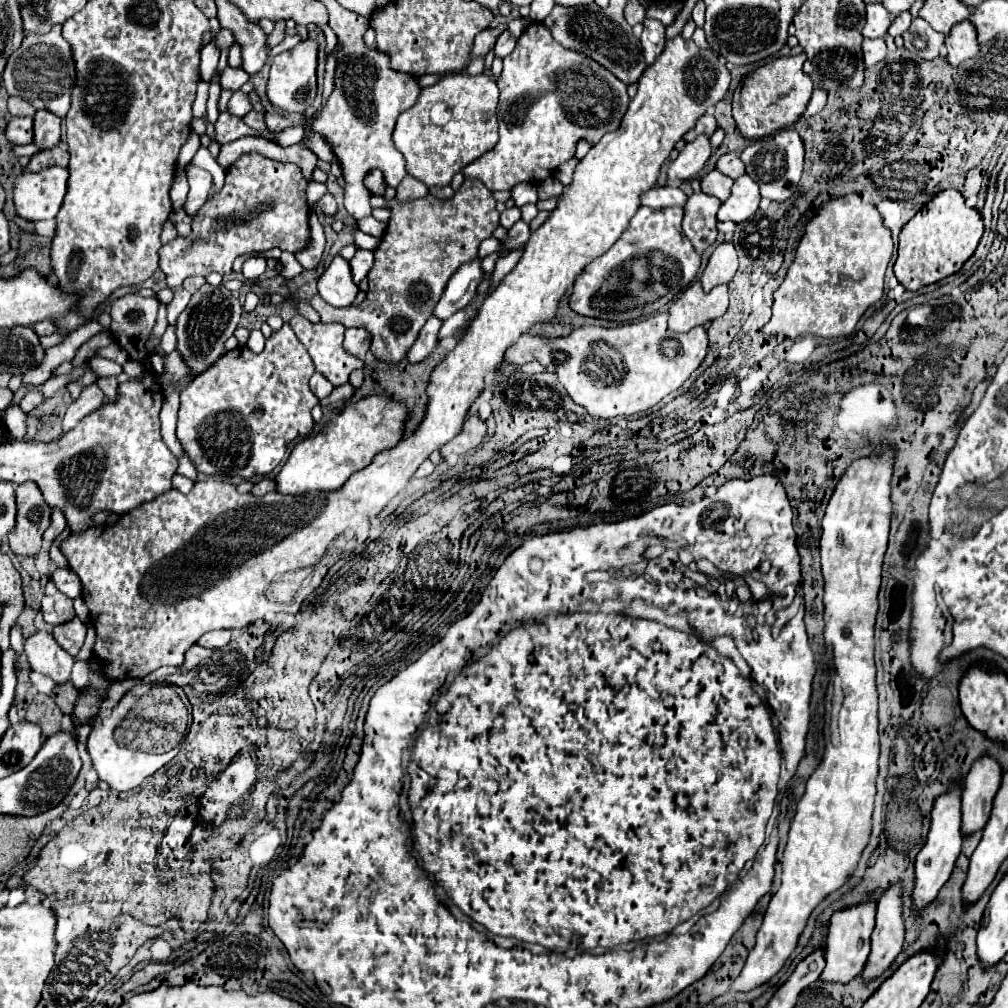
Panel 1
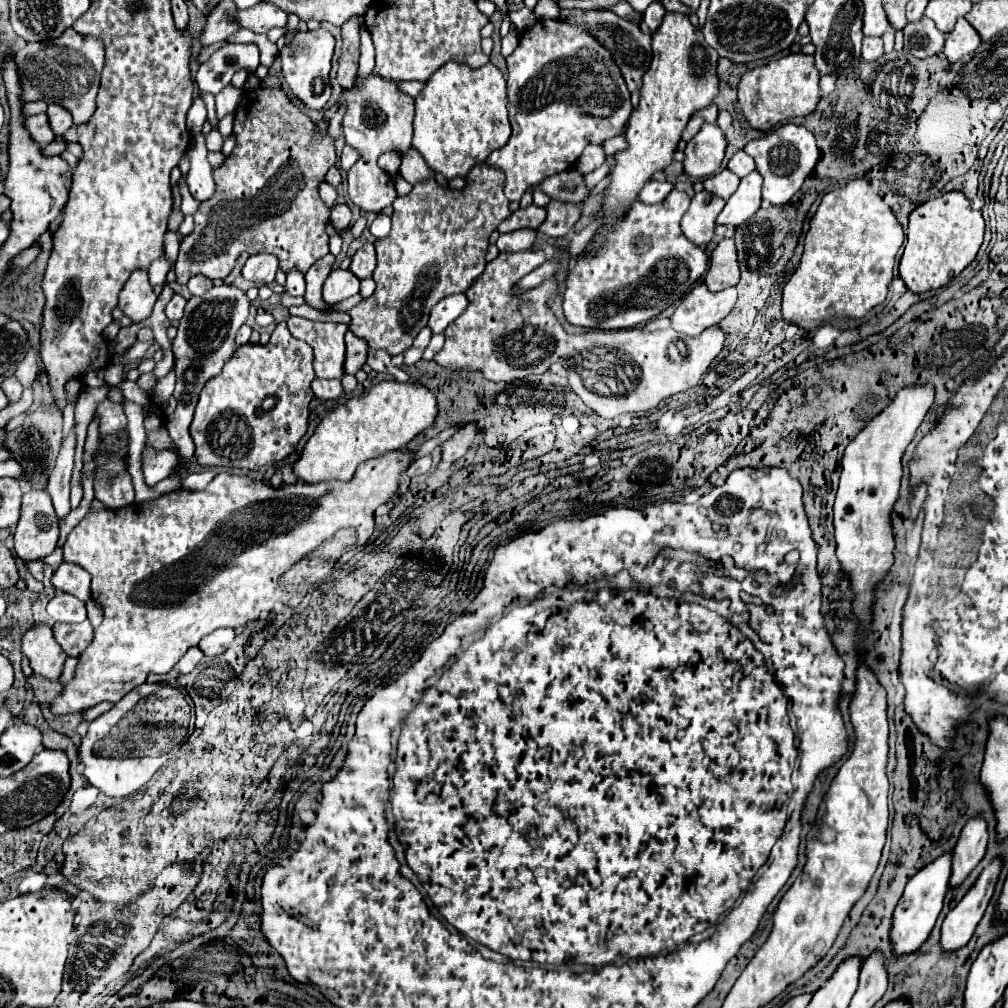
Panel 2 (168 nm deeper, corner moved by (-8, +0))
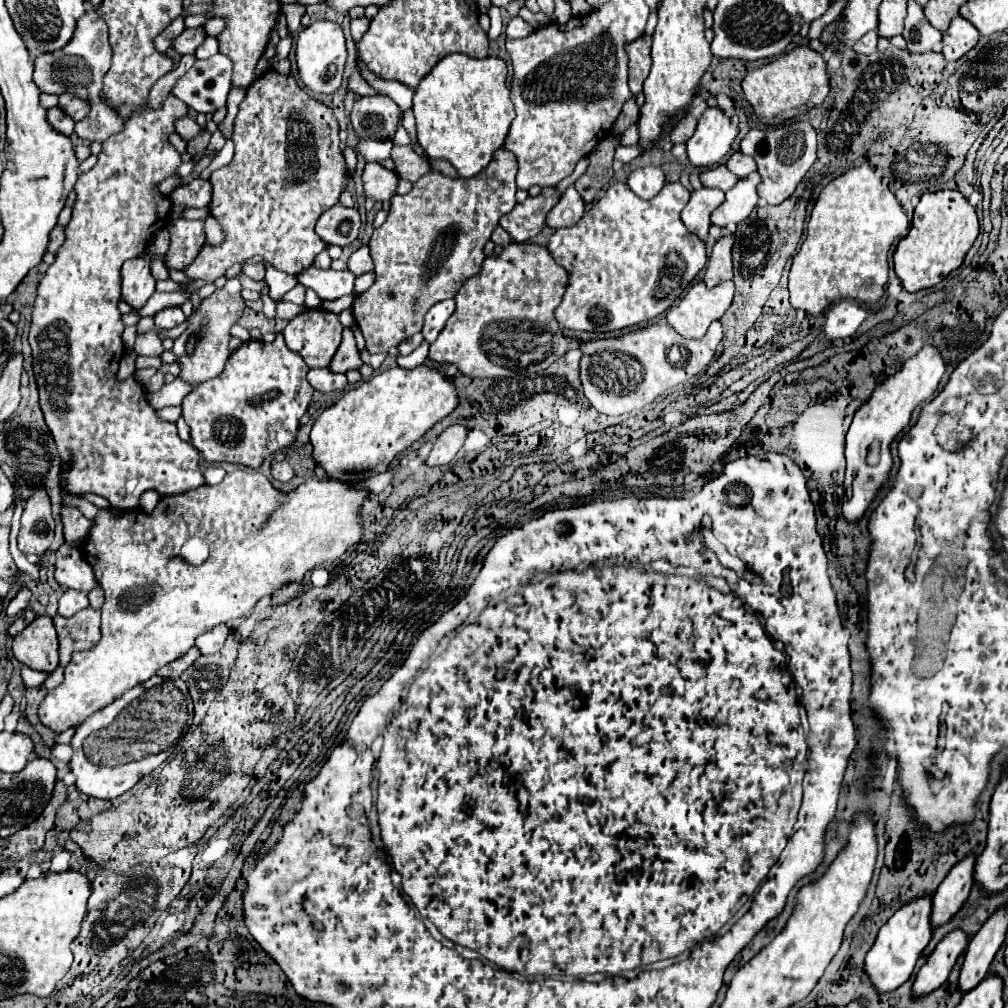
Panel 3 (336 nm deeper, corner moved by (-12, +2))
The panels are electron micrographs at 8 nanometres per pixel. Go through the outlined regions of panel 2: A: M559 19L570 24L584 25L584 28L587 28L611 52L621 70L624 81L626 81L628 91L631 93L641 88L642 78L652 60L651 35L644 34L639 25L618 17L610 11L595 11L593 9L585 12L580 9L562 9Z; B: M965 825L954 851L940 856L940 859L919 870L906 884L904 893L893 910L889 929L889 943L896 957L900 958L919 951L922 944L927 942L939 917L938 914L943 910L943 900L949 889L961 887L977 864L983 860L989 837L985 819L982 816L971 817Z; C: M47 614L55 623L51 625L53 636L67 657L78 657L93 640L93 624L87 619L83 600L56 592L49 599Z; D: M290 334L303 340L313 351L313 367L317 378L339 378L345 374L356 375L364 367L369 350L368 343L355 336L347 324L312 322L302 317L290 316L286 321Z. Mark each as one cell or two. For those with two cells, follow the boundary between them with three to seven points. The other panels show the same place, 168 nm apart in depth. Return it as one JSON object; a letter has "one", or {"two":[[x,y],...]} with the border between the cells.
{"A":"one","B":{"two":[[953,852],[948,872],[949,888]]},"C":{"two":[[87,619],[78,622],[54,621]]},"D":{"two":[[349,329],[343,337],[343,371],[345,373]]}}

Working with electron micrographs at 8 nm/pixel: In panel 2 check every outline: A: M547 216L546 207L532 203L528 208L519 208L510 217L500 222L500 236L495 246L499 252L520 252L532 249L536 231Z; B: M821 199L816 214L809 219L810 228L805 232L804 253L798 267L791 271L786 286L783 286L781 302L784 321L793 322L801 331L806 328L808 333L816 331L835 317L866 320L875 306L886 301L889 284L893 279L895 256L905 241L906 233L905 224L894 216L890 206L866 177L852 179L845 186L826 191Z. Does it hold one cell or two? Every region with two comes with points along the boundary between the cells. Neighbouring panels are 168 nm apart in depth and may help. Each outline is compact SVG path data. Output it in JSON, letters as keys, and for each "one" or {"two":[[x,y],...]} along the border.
{"A":{"two":[[535,231],[522,228],[500,233]]},"B":"one"}

